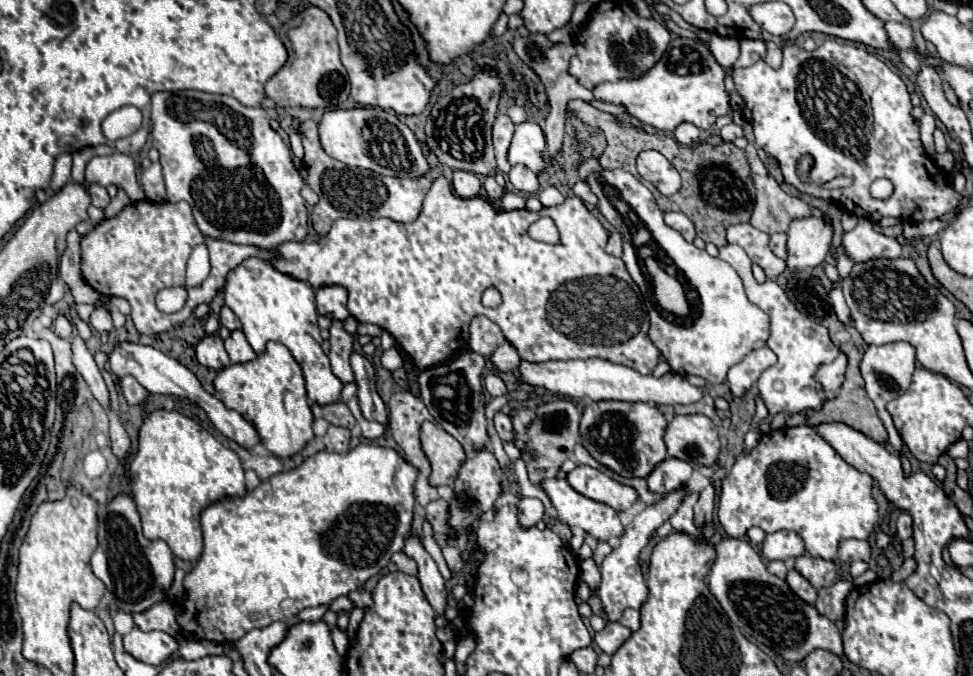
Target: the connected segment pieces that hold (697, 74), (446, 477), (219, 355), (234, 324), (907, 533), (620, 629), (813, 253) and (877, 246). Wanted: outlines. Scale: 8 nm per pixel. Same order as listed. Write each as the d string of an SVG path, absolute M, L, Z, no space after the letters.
M676 38L670 42L662 60L642 78L600 84L594 88L594 98L624 104L634 118L660 132L670 132L682 122L692 122L698 128L710 128L716 118L730 114L730 94L724 86L724 80L730 74L732 70L718 64L704 44L690 38Z
M434 422L422 424L420 440L422 440L422 450L432 466L430 484L432 486L452 484L458 476L460 466L466 460L460 442L454 436L450 436L446 430L438 428Z
M208 334L196 344L196 358L202 366L214 368L214 370L222 370L222 368L230 366L230 358L228 358L222 338L218 334Z
M222 306L222 310L220 310L220 322L222 322L222 326L226 326L228 330L240 328L240 320L236 318L236 314L234 314L228 306Z
M902 512L902 514L898 516L896 526L898 526L898 536L900 536L902 540L910 538L910 536L912 536L912 520L910 520L910 512Z
M608 622L604 626L604 630L594 634L594 642L600 646L602 652L614 654L630 638L630 634L632 634L632 630L622 626L620 622Z
M810 214L806 218L796 218L792 220L786 234L788 234L786 266L794 272L822 264L832 250L834 228L828 216Z
M860 218L852 232L846 232L842 246L854 262L868 262L874 258L900 258L902 246L896 238L888 238L872 228L872 222Z

